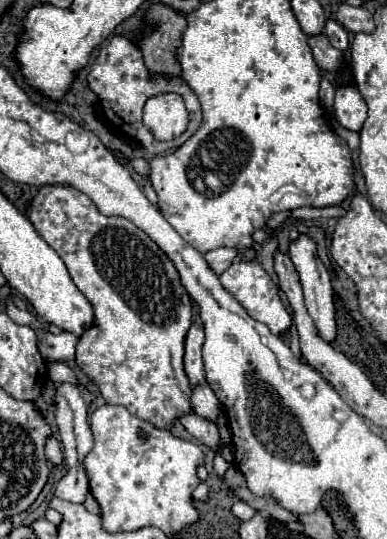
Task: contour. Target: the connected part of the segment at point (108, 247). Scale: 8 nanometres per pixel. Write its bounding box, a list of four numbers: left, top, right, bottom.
[25,185,193,429]

